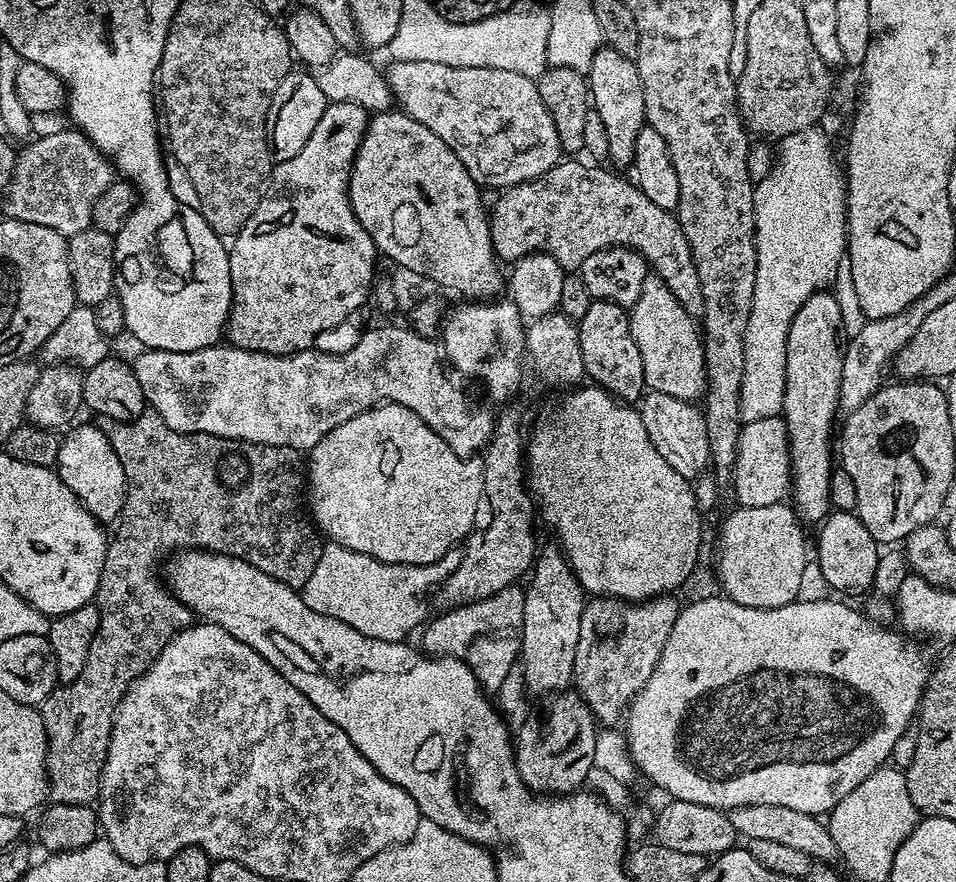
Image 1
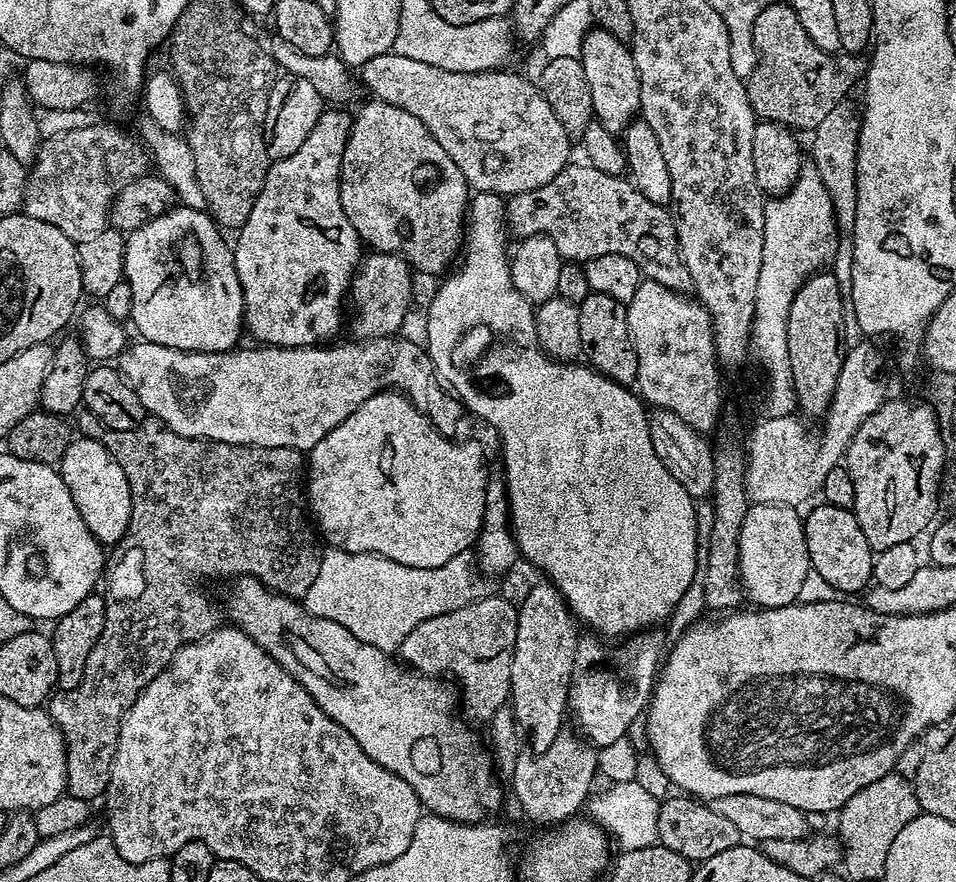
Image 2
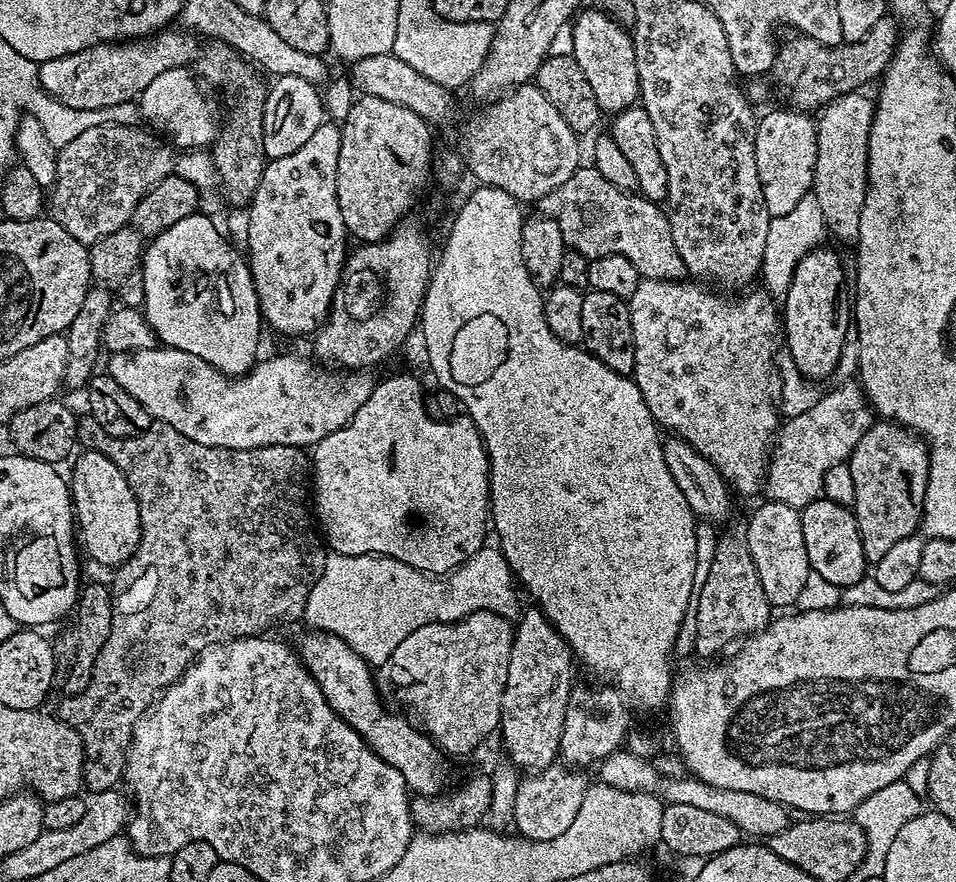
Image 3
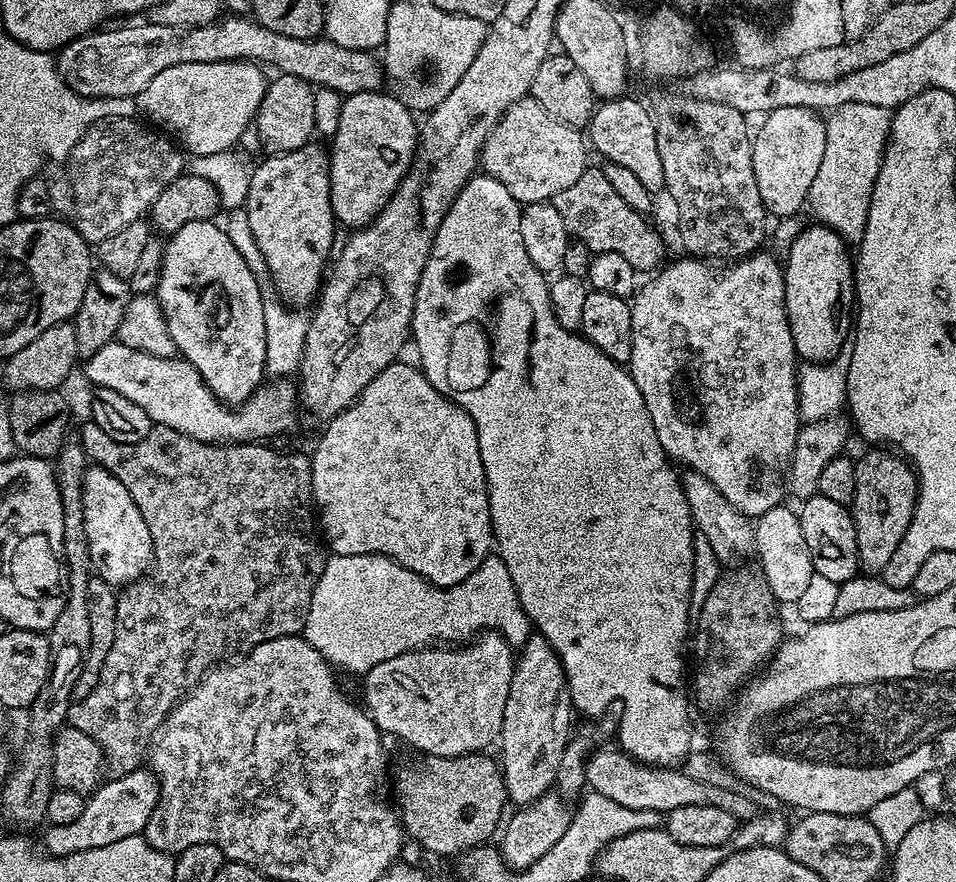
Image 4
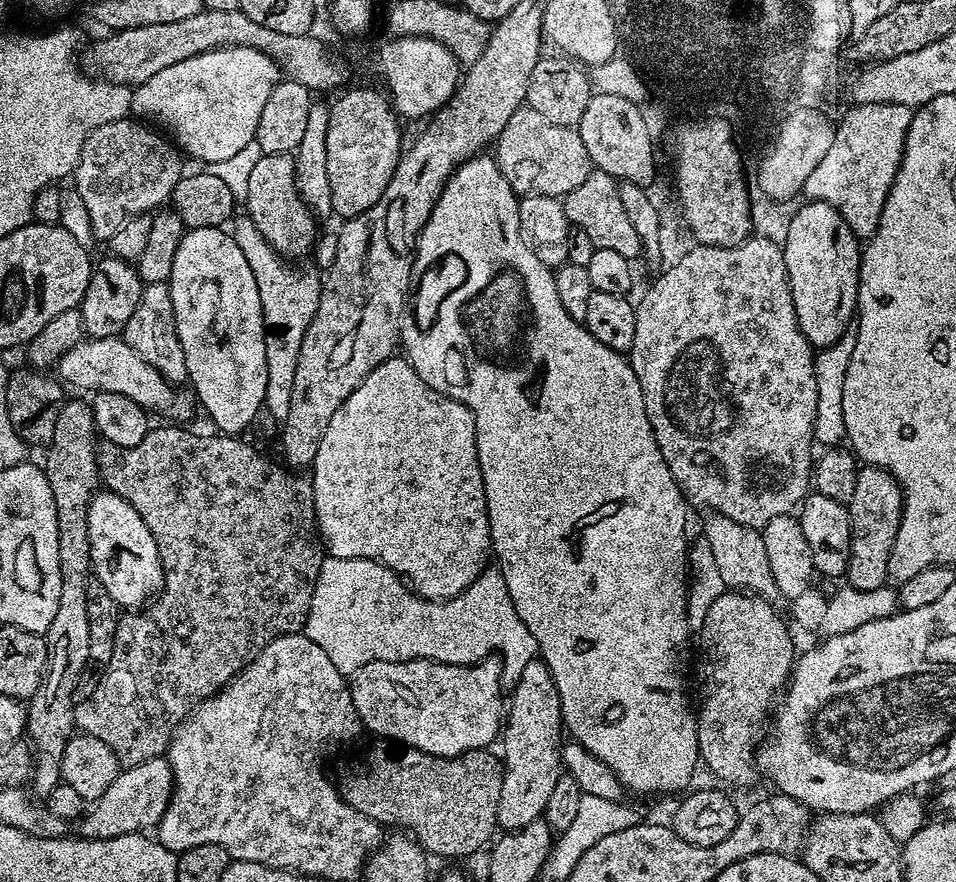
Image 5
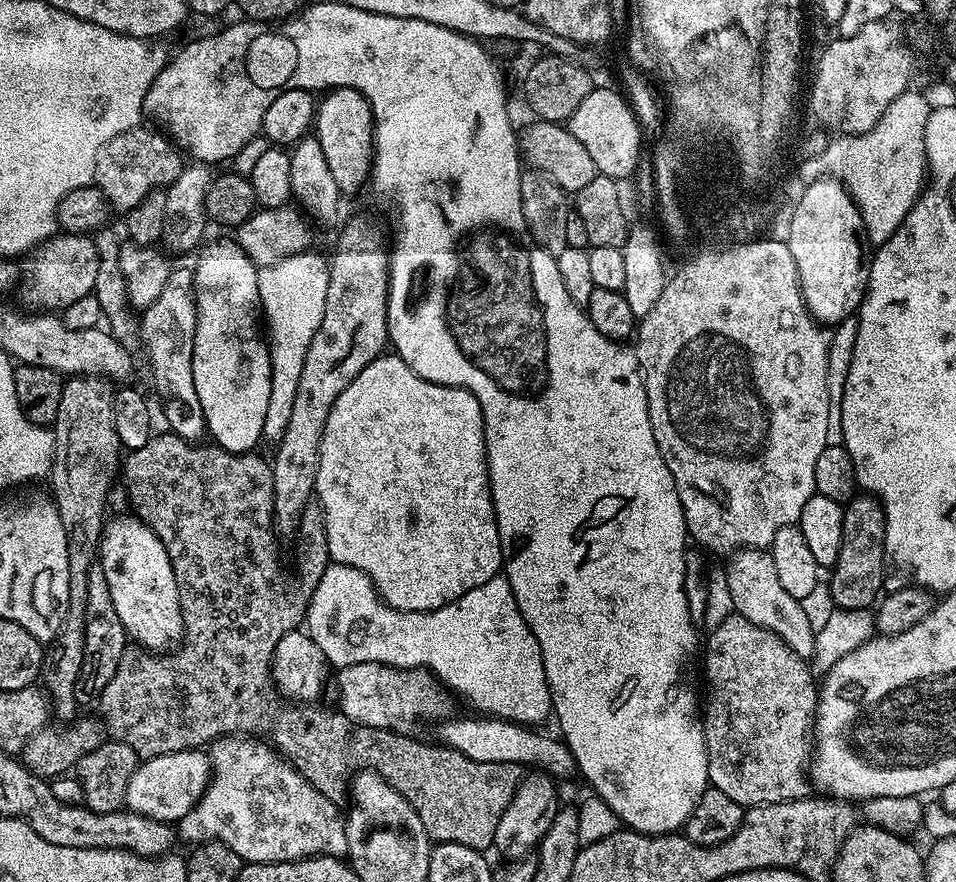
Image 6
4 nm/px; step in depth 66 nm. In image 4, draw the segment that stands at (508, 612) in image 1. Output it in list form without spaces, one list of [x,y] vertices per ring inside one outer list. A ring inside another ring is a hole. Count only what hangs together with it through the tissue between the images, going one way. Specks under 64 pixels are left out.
[[[485,632],[465,643],[463,646],[425,646],[414,648],[410,652],[398,654],[398,658],[386,658],[386,662],[378,662],[369,672],[363,673],[364,680],[364,701],[366,709],[376,727],[380,729],[385,737],[397,736],[405,740],[412,748],[417,748],[424,756],[465,756],[467,752],[483,753],[488,747],[497,743],[500,731],[502,730],[502,714],[506,714],[506,694],[510,694],[510,678],[512,671],[516,668],[513,645],[509,644],[506,637],[499,632]]]

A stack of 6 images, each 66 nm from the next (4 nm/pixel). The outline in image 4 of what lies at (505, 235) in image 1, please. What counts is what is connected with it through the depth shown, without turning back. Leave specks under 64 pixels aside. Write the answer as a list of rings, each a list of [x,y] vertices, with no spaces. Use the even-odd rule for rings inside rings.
[[[599,167],[585,168],[582,178],[578,178],[574,186],[562,190],[550,202],[558,214],[562,214],[569,237],[585,243],[591,253],[622,254],[622,258],[626,258],[626,262],[630,262],[630,266],[634,266],[640,274],[648,274],[661,267],[665,259],[663,238],[656,233],[655,226],[648,221],[645,213],[634,210],[634,206],[628,205],[619,196],[618,190],[606,182]]]

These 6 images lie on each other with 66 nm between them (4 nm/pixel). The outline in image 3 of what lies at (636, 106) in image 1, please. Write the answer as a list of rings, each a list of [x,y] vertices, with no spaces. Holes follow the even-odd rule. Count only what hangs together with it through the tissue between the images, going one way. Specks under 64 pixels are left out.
[[[595,10],[587,11],[581,11],[571,21],[573,30],[571,56],[576,59],[578,66],[582,66],[582,74],[586,74],[586,82],[590,82],[590,87],[594,90],[594,98],[598,98],[601,113],[625,112],[640,98],[640,79],[634,58],[634,42],[629,29],[621,28],[606,14]]]

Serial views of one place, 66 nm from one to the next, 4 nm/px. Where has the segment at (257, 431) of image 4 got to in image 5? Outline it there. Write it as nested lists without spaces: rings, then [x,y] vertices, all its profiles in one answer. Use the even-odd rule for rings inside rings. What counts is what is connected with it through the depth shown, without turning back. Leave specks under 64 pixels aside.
[[[111,336],[110,338],[98,338],[93,340],[85,338],[76,344],[70,350],[66,350],[66,354],[62,354],[58,365],[58,376],[65,385],[73,384],[76,388],[92,388],[96,392],[113,392],[114,394],[126,394],[126,398],[130,398],[134,402],[138,402],[138,406],[142,406],[149,413],[161,412],[164,416],[169,416],[172,422],[188,422],[192,416],[192,404],[194,408],[194,396],[191,391],[181,390],[177,385],[168,383],[164,379],[163,374],[154,366],[150,366],[150,362],[146,362],[134,350],[130,350],[130,346],[120,336]]]

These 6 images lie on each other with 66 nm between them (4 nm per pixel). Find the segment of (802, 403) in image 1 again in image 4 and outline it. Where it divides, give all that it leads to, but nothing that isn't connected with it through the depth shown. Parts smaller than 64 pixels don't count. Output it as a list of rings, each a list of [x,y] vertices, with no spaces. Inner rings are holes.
[[[812,222],[809,228],[801,227],[786,252],[788,261],[782,264],[784,305],[796,355],[805,362],[830,361],[854,328],[854,260],[849,245],[834,230]]]

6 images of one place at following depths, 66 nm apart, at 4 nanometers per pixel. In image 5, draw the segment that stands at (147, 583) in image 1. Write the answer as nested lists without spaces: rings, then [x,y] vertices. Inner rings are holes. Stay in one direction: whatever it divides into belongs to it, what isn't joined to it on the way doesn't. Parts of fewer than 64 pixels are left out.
[[[168,426],[172,428],[156,428],[153,427],[146,434],[146,438],[142,438],[142,442],[138,442],[138,446],[130,446],[123,448],[114,442],[101,439],[96,446],[96,465],[100,467],[100,479],[103,487],[110,492],[116,492],[122,498],[126,498],[126,502],[130,502],[130,506],[134,506],[134,510],[138,510],[138,518],[142,518],[142,522],[146,522],[146,530],[150,530],[150,534],[154,538],[154,542],[158,546],[158,554],[160,561],[164,567],[164,586],[160,589],[158,595],[143,610],[132,610],[127,614],[121,615],[118,622],[118,630],[114,638],[114,654],[110,654],[110,662],[108,663],[108,671],[100,678],[100,685],[94,690],[94,694],[90,694],[90,698],[86,698],[81,704],[77,704],[74,710],[74,718],[76,719],[75,727],[79,729],[83,735],[93,736],[102,742],[106,742],[106,746],[110,746],[110,750],[114,750],[114,754],[120,759],[121,769],[133,768],[147,760],[153,760],[156,756],[164,756],[168,751],[168,744],[172,740],[173,734],[177,728],[184,723],[187,716],[192,713],[192,709],[197,704],[201,704],[207,696],[215,696],[221,688],[225,688],[230,681],[238,676],[242,669],[248,665],[251,660],[259,654],[274,638],[285,636],[291,632],[300,632],[304,627],[304,623],[308,620],[308,611],[310,610],[310,602],[314,598],[314,586],[318,582],[318,574],[322,570],[322,562],[326,558],[326,549],[320,539],[320,534],[316,526],[316,507],[314,506],[314,490],[312,489],[312,477],[308,474],[297,474],[295,471],[289,470],[283,463],[275,464],[268,456],[263,456],[258,449],[252,444],[247,444],[244,438],[237,438],[232,434],[215,434],[216,436],[199,436],[196,432],[187,432],[184,426]]]

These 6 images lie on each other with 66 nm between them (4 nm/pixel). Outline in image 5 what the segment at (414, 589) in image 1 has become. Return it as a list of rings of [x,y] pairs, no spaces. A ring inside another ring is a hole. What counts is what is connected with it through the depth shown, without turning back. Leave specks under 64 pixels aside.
[[[328,556],[322,562],[318,582],[314,586],[314,598],[310,602],[308,620],[302,629],[326,655],[330,662],[345,674],[355,674],[366,662],[402,662],[403,660],[436,660],[439,664],[477,664],[487,656],[498,654],[504,665],[504,680],[515,682],[526,670],[531,660],[537,659],[538,649],[534,634],[518,618],[514,602],[510,602],[510,590],[506,590],[506,578],[499,567],[489,566],[469,588],[449,600],[427,600],[413,592],[411,587],[393,568],[376,560],[334,558]]]

